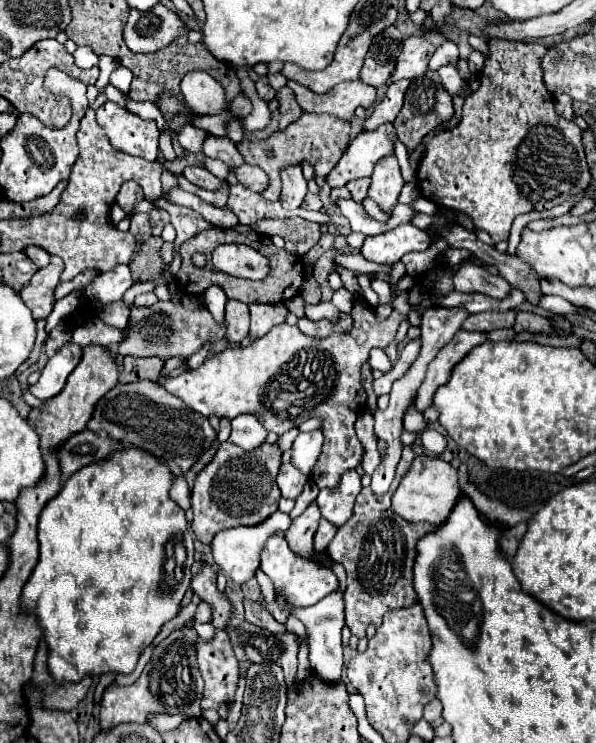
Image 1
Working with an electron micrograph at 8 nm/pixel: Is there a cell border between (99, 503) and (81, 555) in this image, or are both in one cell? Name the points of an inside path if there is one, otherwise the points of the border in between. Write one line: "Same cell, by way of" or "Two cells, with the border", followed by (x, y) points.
Same cell, by way of (97, 529)

